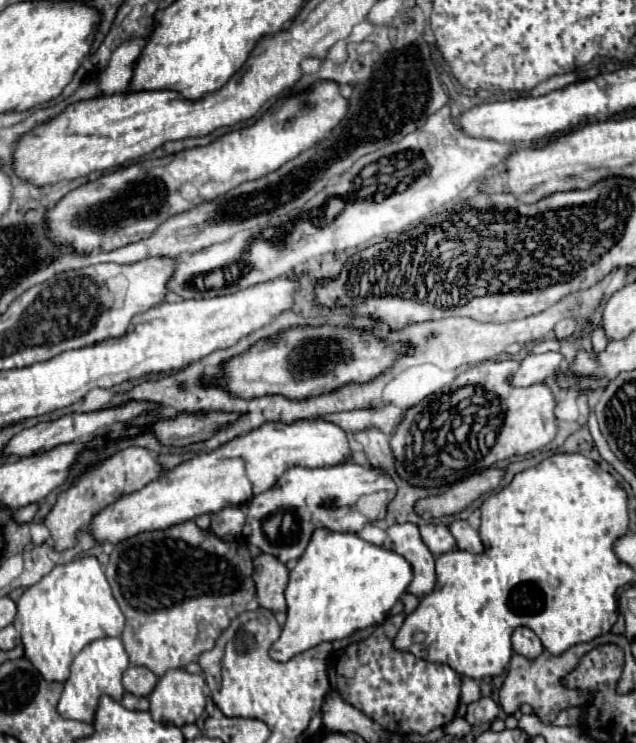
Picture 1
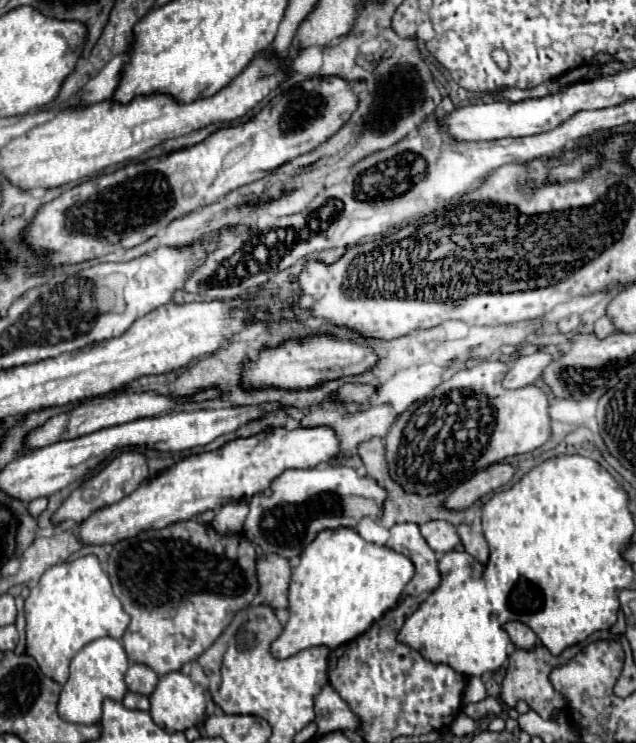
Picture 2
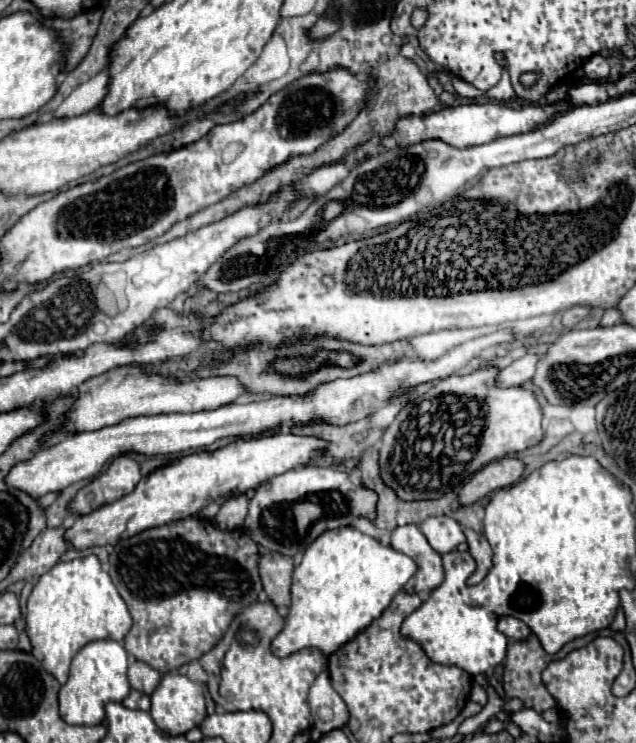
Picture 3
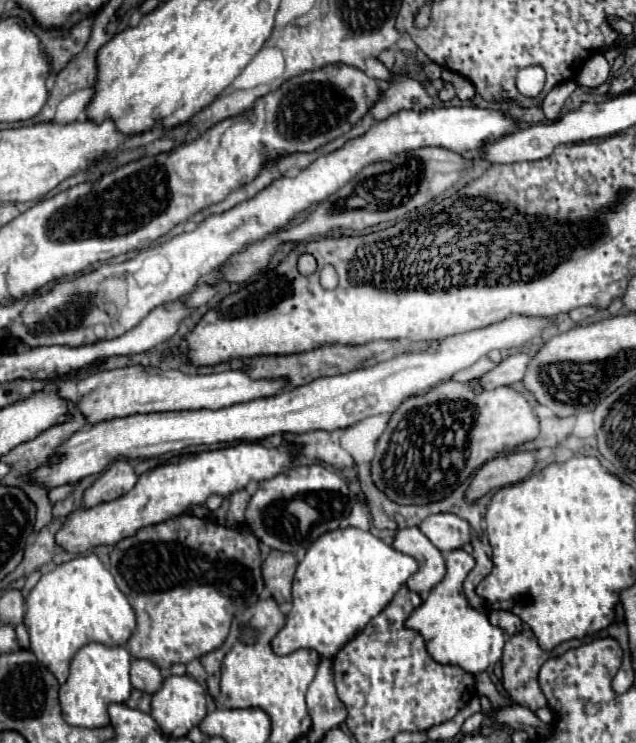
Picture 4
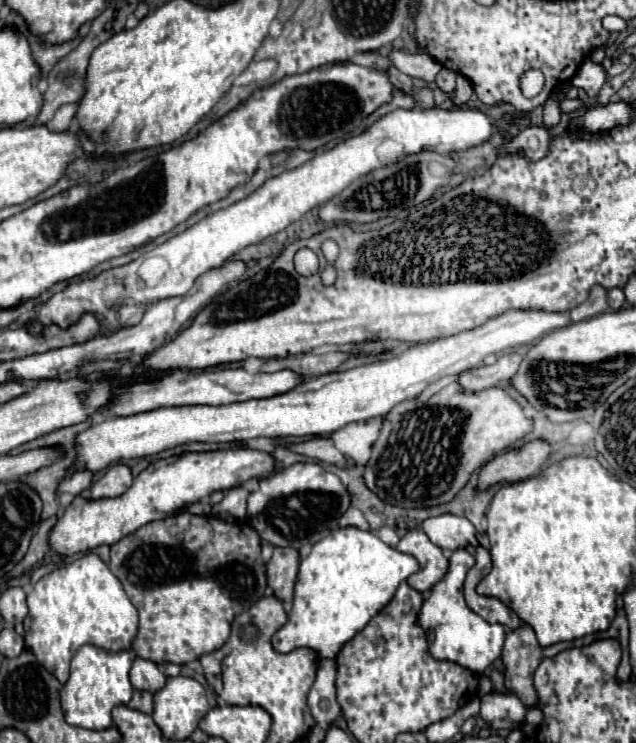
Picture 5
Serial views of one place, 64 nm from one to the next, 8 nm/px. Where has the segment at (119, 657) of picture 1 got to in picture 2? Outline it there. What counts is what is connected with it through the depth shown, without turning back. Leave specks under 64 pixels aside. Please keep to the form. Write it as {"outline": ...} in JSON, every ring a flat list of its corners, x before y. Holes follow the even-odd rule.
{"outline":[[98,638,90,644,86,644,70,664,70,678,64,684,60,692,58,702,58,714,66,722,76,724,96,724,102,714,102,700,122,700,126,694,124,674,128,670,128,656,124,652,124,646,116,638]]}

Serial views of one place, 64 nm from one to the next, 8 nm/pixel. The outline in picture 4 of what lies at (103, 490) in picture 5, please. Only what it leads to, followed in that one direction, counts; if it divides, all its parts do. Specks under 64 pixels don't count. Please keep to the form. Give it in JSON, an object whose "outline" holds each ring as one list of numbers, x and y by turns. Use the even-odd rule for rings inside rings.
{"outline":[[116,460,110,466,110,470,100,474,100,478,90,488,86,488,82,496,82,508,92,508,102,502,120,498,122,494,132,490,136,480,138,480,138,474,134,472,132,464,128,460]]}

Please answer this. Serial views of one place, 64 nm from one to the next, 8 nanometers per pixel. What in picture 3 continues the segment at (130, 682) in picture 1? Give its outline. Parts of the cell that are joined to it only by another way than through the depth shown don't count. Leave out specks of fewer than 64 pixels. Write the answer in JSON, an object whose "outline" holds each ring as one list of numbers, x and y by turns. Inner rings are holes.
{"outline":[[134,662,128,668,128,682,134,690,144,692,144,694,152,694,160,682,160,674,144,662]]}

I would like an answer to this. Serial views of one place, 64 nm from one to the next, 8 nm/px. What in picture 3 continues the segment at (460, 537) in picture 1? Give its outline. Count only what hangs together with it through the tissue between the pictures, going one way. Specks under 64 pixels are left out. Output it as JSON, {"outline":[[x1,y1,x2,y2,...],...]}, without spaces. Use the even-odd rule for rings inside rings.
{"outline":[[466,528,464,536,466,536,466,542,468,542,468,552,472,554,472,558,478,564,478,570,470,576,468,584,478,584,488,574,488,570,492,566,492,548,490,548,488,540,484,538,484,534,480,534,480,532]]}

